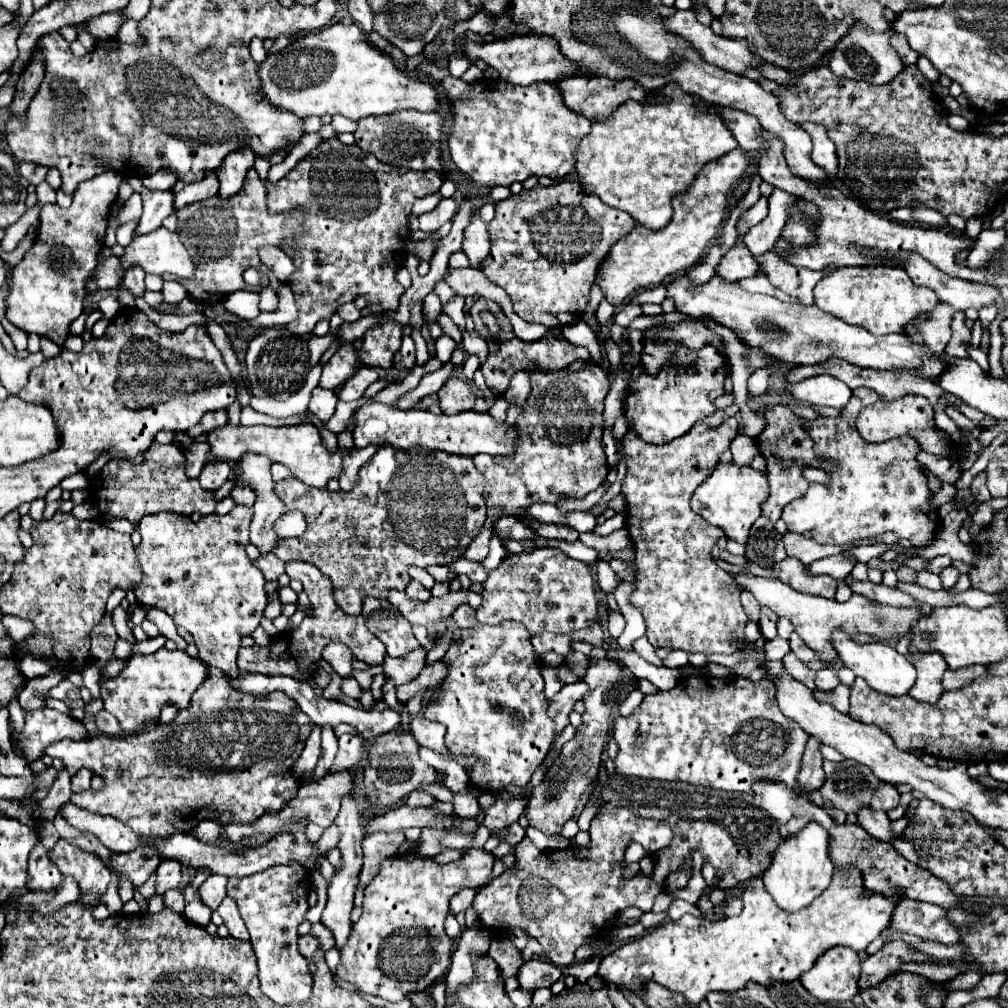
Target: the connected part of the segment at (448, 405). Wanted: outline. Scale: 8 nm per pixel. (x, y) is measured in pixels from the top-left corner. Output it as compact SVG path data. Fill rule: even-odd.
M452 376L448 378L448 382L442 386L442 390L438 392L440 396L440 406L444 410L444 414L456 414L456 412L462 412L462 410L470 410L472 404L470 404L470 388L464 380ZM466 392L468 392L468 402L466 400Z

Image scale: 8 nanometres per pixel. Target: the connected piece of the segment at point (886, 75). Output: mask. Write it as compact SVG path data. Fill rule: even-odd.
M856 24L854 28L850 28L846 38L842 38L842 42L838 42L838 46L832 50L832 56L828 60L830 70L834 70L834 74L840 78L848 78L856 82L870 82L870 84L892 82L906 68L906 64L900 60L896 50L890 46L888 42L890 36L892 36L892 30L872 32L870 28Z

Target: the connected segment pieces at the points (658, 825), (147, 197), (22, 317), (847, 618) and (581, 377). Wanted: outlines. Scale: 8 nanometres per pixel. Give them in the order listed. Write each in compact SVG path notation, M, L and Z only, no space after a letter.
M602 806L600 814L592 820L590 826L590 846L588 848L568 848L568 850L550 850L540 852L530 838L524 838L516 846L516 866L510 872L504 872L502 876L494 878L488 886L484 886L476 898L474 898L474 910L480 916L480 922L488 928L494 926L496 920L506 922L510 926L522 928L526 934L534 936L550 962L556 966L570 966L574 962L574 952L578 946L582 946L586 936L598 934L602 928L606 928L618 912L622 912L628 906L636 906L642 912L650 912L654 898L660 894L660 886L652 880L652 876L644 876L642 872L630 880L622 878L624 872L624 848L630 842L640 842L646 852L658 852L670 844L670 826L662 820L650 820L650 818L638 818L626 808L616 806Z
M132 176L125 180L130 182L134 192L140 193L142 200L144 200L144 212L142 212L140 226L138 226L136 234L148 234L148 232L160 228L162 220L166 216L174 214L174 194L172 194L172 190L152 192L152 190L143 186L139 176Z
M114 170L86 180L74 192L70 208L46 204L40 212L40 230L32 250L14 266L12 288L6 318L28 334L48 336L58 346L64 346L70 324L84 312L86 282L98 264L98 254L104 248L104 232L108 226L110 206L116 200L122 176Z
M732 574L732 578L734 578L734 584L738 586L738 590L752 592L754 598L760 602L760 606L766 606L772 612L776 612L778 616L788 618L794 624L798 636L804 640L804 644L810 646L814 652L818 652L820 662L826 666L832 666L838 662L838 654L832 646L834 630L844 630L850 636L870 634L870 636L876 636L880 642L892 642L892 640L900 640L902 636L906 636L906 632L912 628L912 624L922 616L922 610L918 606L894 608L894 606L878 604L878 602L868 600L858 594L852 594L848 602L840 604L836 600L828 600L822 596L810 596L810 594L796 592L794 588L790 588L788 584L784 584L778 578L764 578L764 576L752 576L752 574Z
M588 362L578 372L558 370L530 370L530 396L522 406L522 414L516 418L518 426L518 442L514 444L514 452L510 456L490 456L490 454L476 454L474 466L484 474L484 498L488 510L496 508L500 512L516 514L520 508L528 510L536 502L556 504L560 494L570 498L584 498L594 492L608 476L608 462L602 450L602 434L604 434L604 398L608 394L610 382L606 372Z

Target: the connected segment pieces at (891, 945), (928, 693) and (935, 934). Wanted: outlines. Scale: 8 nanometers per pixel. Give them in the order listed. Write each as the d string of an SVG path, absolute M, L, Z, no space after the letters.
M888 942L882 950L878 950L876 954L868 956L862 962L862 974L860 974L860 988L866 986L876 986L878 982L882 982L884 978L888 978L892 972L902 970L904 964L908 962L924 962L930 960L928 954L908 946L906 942Z
M908 654L906 658L910 658L910 662L918 672L918 682L914 690L910 690L910 696L928 704L938 702L938 698L944 692L942 676L944 676L944 670L948 668L946 660L940 654L924 654L920 660L914 660L912 654Z
M900 900L888 932L910 932L920 938L936 940L942 944L956 944L960 940L958 928L946 920L946 910L928 902Z

